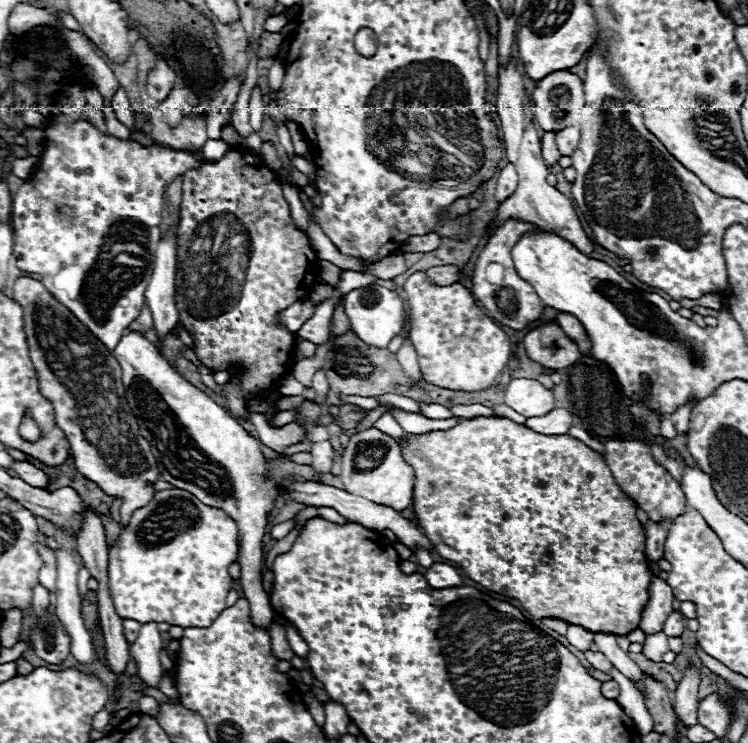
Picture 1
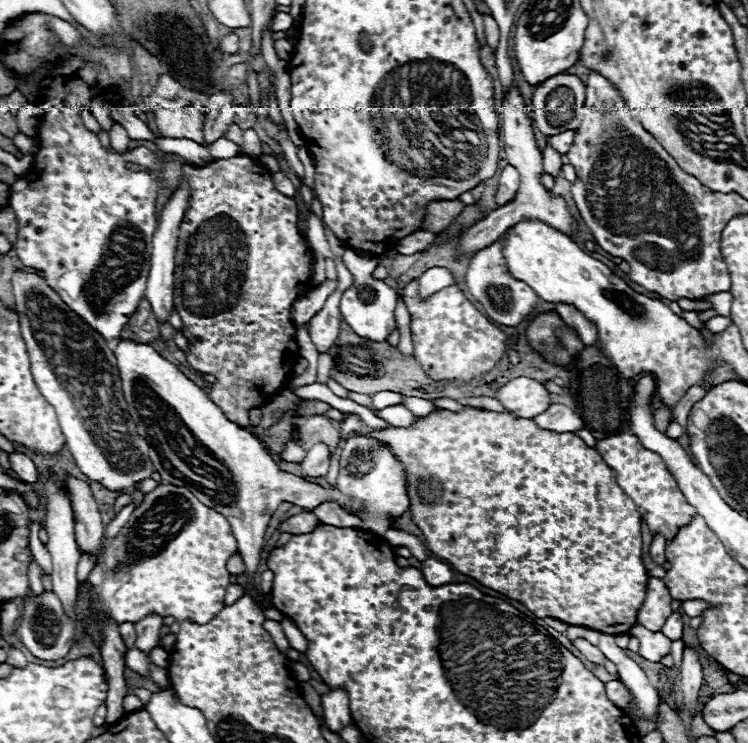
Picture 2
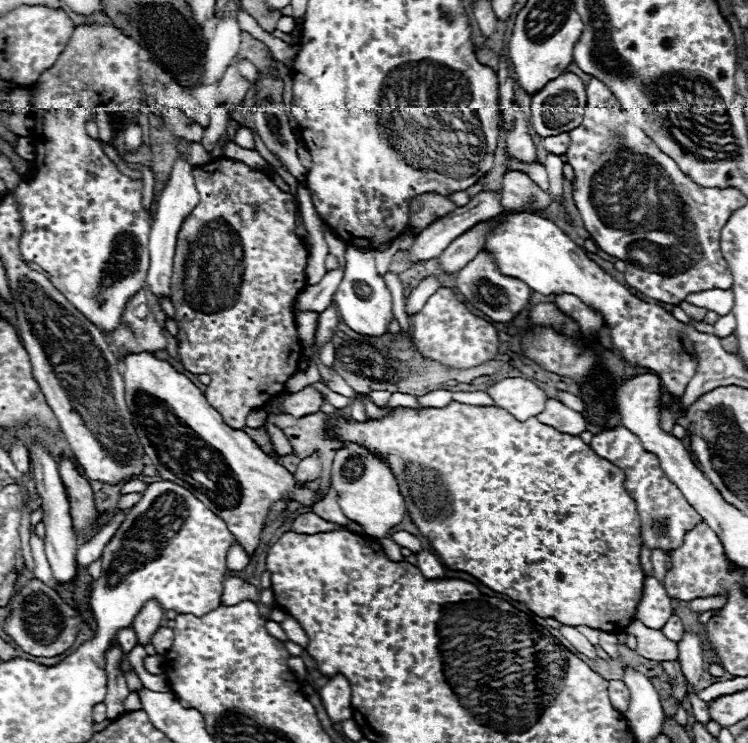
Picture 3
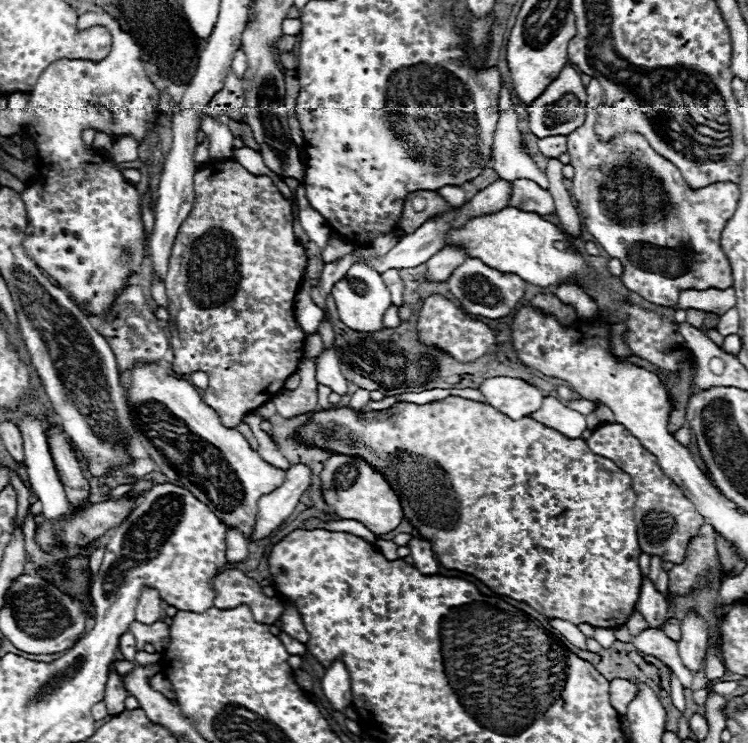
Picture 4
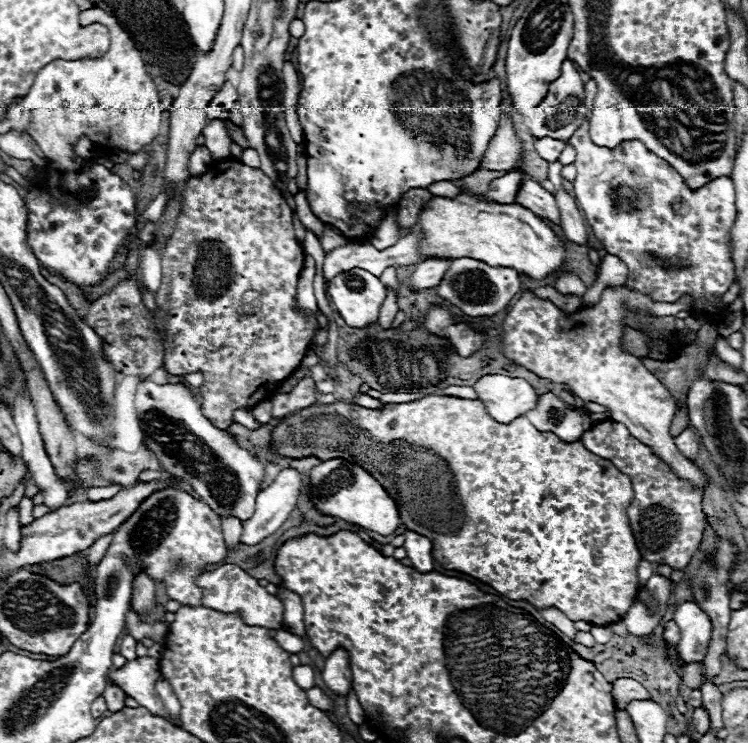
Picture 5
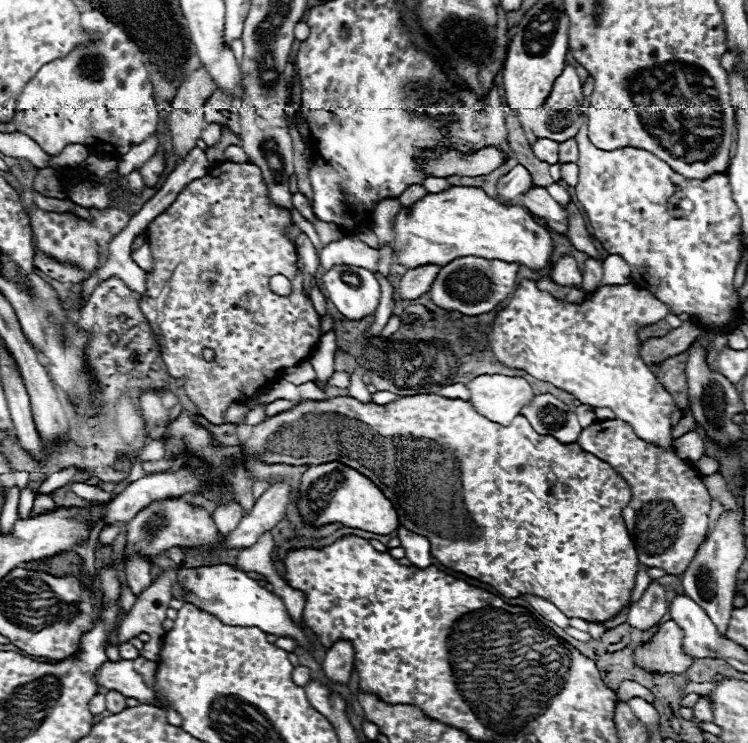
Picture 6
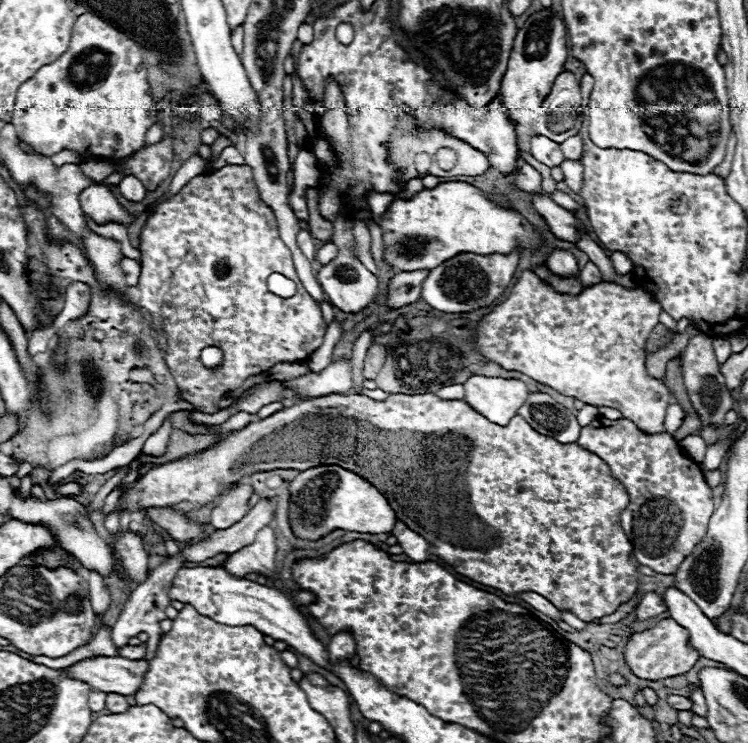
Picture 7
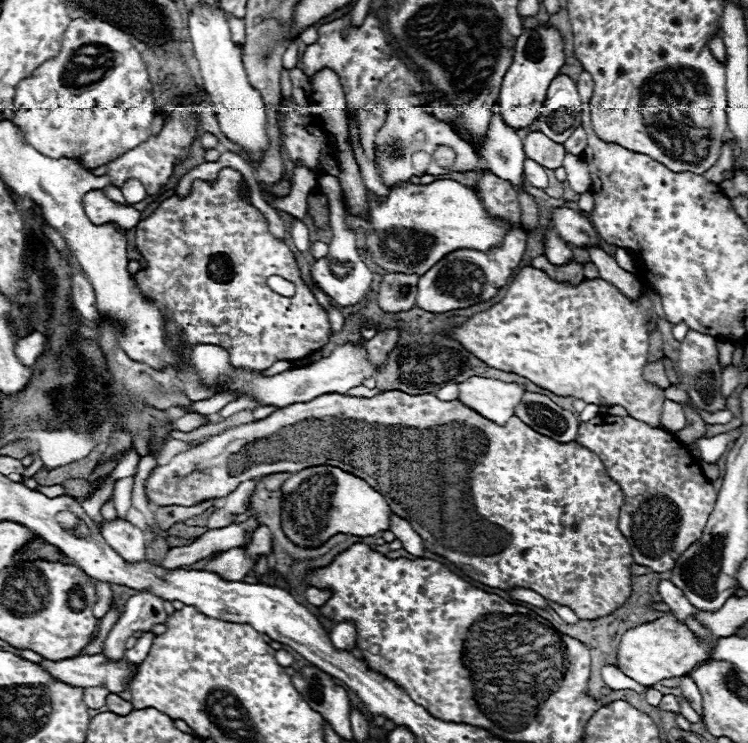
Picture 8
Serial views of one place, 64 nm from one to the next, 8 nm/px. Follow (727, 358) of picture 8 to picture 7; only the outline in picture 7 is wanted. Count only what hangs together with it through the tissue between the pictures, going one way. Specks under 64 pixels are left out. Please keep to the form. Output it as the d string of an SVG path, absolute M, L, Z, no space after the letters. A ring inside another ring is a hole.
M716 337L713 340L714 352L716 352L716 358L720 364L731 355L731 344L728 337Z

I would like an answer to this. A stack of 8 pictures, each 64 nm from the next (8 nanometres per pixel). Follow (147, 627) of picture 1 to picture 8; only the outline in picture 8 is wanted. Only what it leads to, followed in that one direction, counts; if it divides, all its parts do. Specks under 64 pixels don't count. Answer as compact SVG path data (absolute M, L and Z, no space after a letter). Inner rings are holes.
M116 518L110 522L102 522L102 536L108 540L110 546L128 562L140 562L146 560L146 542L144 542L144 532L138 530L132 522Z

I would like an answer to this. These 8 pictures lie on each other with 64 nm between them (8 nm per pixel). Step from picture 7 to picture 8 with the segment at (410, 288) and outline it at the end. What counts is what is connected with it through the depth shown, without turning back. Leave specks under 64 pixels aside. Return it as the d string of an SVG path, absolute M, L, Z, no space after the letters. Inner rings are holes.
M386 274L378 288L378 306L384 312L400 312L410 310L416 300L416 286L418 286L416 274L404 276L404 274Z

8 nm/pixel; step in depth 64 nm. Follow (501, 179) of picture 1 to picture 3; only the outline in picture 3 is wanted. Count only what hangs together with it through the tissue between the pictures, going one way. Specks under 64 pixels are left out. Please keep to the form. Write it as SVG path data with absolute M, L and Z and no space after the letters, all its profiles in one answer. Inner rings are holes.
M506 172L502 180L502 206L508 210L530 210L536 200L536 212L550 206L550 194L538 188L522 172Z

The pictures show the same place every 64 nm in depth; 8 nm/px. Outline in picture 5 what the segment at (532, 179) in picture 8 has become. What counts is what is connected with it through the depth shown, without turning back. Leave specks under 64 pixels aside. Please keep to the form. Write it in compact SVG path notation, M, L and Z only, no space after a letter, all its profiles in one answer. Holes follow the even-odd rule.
M520 170L508 172L502 178L496 178L490 182L490 190L484 194L484 198L498 204L512 204L516 200L516 192L522 186L522 180L524 180L524 174Z

